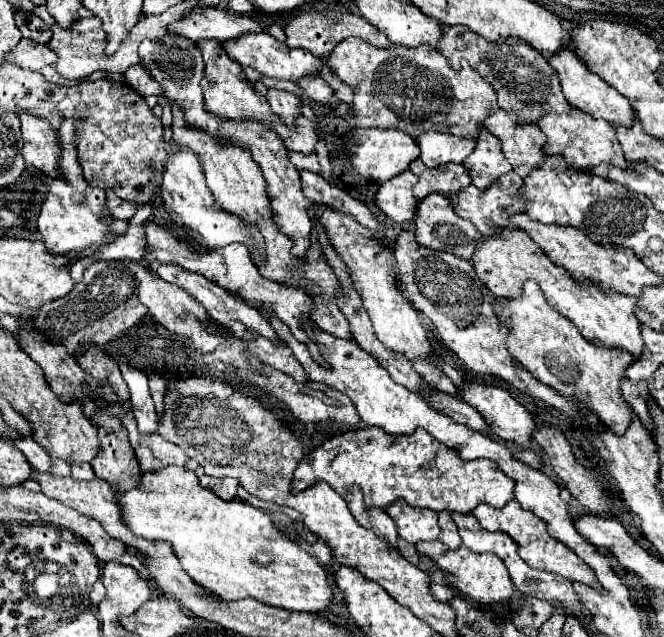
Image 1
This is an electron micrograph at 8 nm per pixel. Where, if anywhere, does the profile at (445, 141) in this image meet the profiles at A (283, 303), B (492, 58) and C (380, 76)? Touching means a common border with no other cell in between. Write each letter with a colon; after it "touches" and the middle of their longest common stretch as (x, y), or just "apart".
A: apart
B: apart
C: touches (446, 132)

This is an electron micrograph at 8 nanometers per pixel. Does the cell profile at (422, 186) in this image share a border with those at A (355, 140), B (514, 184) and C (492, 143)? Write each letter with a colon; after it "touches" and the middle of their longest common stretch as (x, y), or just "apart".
A: touches (411, 161)
B: touches (457, 189)
C: touches (467, 171)

